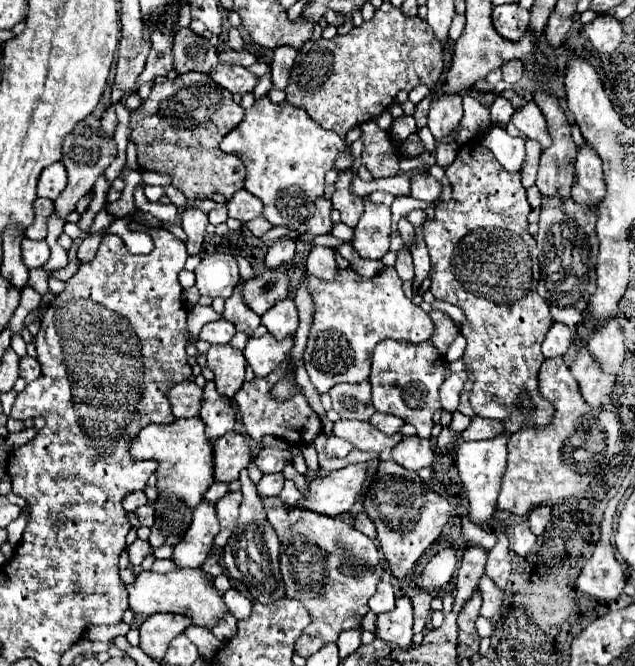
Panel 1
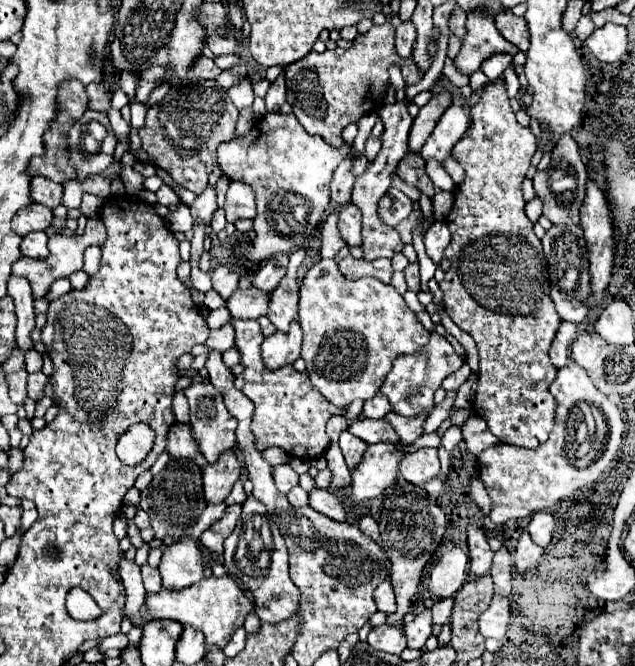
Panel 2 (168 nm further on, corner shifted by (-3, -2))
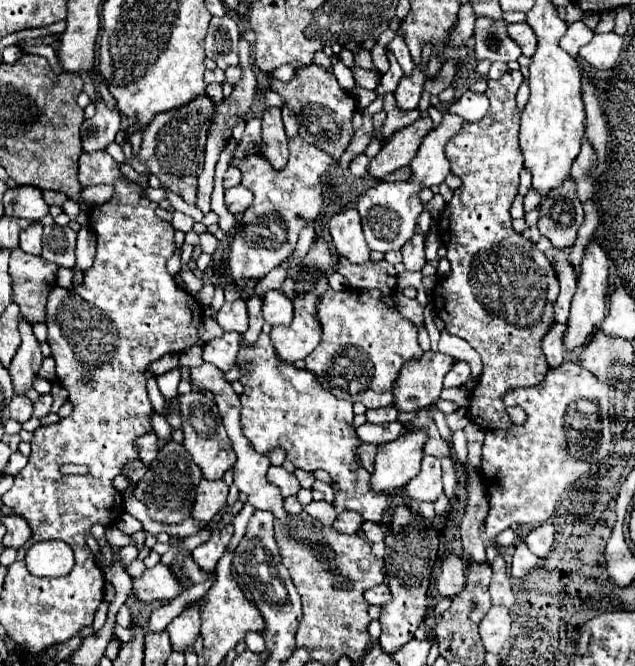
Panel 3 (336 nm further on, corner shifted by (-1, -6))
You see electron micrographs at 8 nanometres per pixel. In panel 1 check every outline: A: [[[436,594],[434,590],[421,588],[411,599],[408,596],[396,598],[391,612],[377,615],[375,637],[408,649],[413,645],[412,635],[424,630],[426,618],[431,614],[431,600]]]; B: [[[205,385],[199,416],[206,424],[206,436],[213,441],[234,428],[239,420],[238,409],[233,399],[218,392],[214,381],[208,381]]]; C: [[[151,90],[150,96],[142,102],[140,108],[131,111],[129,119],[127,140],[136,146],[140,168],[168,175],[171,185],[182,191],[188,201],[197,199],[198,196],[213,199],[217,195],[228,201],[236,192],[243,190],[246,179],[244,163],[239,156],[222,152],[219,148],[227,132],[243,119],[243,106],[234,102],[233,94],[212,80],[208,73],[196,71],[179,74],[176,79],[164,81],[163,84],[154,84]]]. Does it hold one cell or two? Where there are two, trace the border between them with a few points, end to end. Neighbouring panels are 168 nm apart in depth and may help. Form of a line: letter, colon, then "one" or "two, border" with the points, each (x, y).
A: two, border (411, 599), (412, 630), (414, 632)
B: one
C: one

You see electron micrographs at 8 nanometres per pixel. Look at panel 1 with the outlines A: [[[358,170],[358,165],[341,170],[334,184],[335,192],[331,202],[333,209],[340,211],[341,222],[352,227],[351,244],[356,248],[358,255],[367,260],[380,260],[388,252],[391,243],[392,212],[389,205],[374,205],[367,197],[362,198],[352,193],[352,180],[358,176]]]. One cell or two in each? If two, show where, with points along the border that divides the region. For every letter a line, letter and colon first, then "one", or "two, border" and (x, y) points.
A: two, border (363, 198), (364, 209), (357, 224), (352, 228)

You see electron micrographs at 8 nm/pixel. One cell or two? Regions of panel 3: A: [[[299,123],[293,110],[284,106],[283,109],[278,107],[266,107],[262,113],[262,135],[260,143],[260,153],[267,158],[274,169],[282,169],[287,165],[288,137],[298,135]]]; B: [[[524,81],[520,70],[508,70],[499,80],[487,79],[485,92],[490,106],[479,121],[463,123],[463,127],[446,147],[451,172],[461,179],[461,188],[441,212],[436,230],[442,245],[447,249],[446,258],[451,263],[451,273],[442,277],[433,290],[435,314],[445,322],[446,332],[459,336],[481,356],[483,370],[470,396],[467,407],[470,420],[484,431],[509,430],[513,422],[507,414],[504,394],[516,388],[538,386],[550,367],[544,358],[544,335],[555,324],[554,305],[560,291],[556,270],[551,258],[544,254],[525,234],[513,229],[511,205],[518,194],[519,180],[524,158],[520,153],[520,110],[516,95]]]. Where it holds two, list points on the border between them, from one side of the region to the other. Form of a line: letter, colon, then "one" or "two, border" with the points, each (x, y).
A: two, border (282, 109), (281, 120), (287, 137)
B: one

